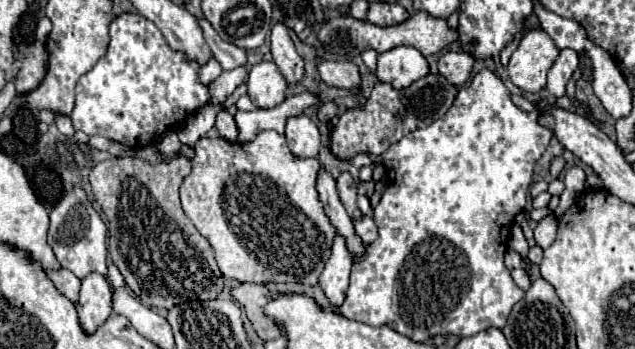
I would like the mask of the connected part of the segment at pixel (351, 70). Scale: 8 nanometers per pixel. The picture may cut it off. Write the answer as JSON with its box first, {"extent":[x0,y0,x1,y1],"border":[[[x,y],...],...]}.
{"extent":[319,61,361,93],"border":[[[319,61],[319,73],[327,85],[337,85],[351,93],[359,93],[361,89],[359,69],[351,61]]]}

